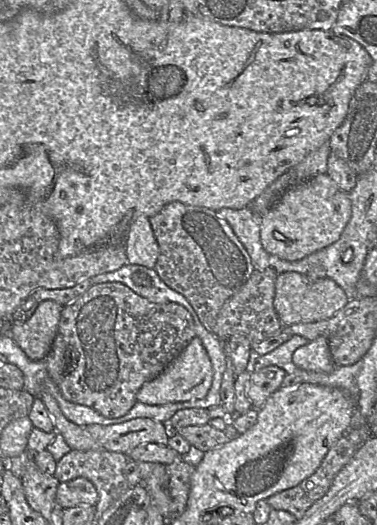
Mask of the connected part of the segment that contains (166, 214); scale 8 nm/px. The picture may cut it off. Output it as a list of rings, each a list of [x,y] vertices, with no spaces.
[[[171,202],[149,221],[159,246],[154,267],[159,278],[182,294],[204,327],[214,333],[222,306],[255,270],[246,248],[226,220],[204,207]]]

